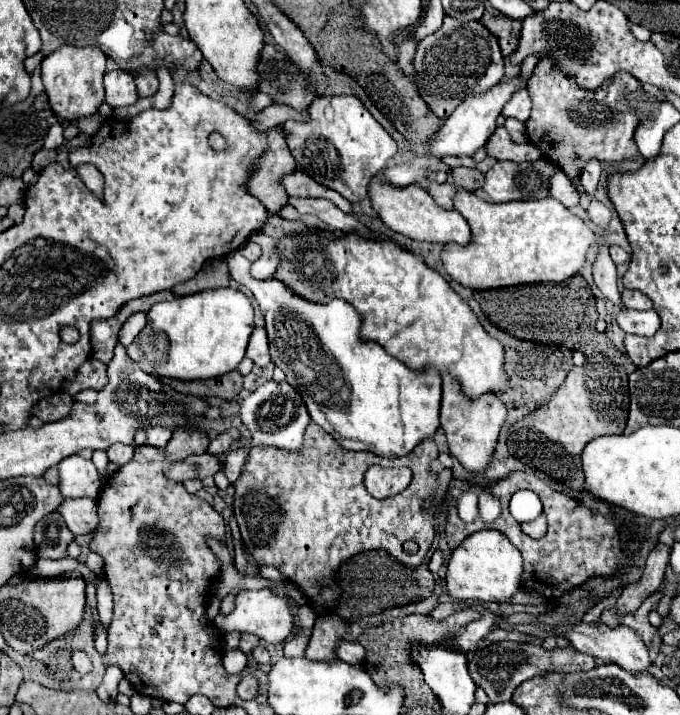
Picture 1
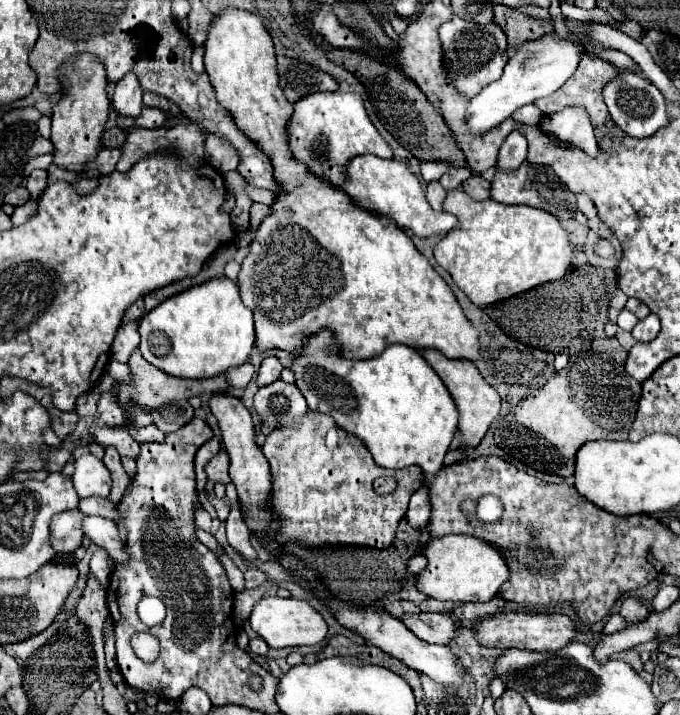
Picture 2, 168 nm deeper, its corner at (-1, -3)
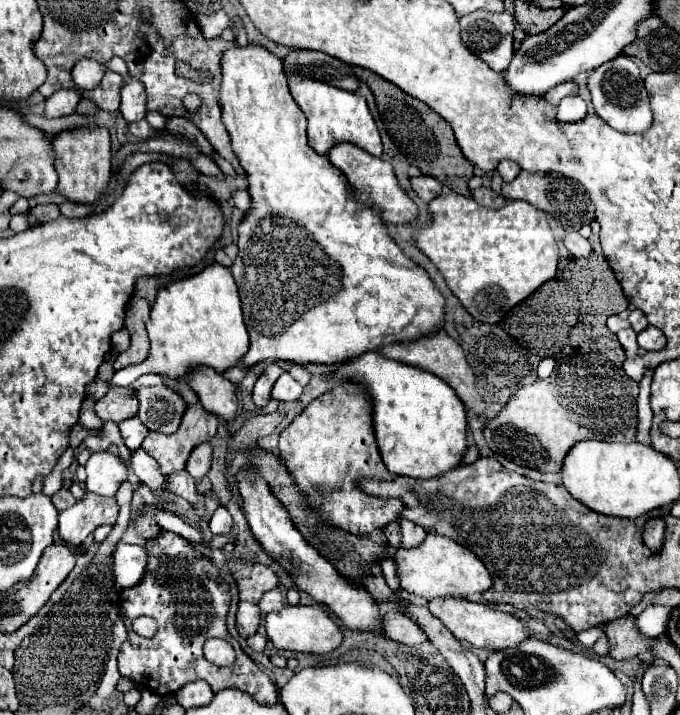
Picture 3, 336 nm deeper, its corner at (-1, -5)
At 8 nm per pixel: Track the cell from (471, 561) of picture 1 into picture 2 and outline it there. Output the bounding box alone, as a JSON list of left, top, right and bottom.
[417,534,509,602]

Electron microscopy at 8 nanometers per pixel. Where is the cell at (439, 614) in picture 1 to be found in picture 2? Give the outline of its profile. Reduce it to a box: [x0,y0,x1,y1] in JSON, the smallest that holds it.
[403,614,459,644]

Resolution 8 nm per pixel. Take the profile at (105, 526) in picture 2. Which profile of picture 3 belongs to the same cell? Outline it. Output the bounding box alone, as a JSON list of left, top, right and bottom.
[115,542,147,590]

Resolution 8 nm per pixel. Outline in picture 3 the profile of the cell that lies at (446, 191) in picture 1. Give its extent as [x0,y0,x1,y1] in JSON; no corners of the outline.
[411,176,441,202]

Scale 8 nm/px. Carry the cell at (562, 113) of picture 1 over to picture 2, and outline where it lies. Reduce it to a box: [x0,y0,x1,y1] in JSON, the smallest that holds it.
[535,52,619,130]

